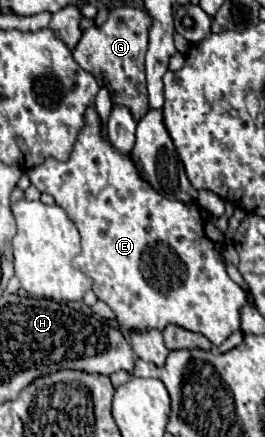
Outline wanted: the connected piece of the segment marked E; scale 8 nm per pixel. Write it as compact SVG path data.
M96 110L88 112L88 124L84 126L84 132L80 132L68 162L48 158L26 174L30 182L40 192L48 192L76 224L82 238L82 252L72 264L94 280L92 292L112 308L124 330L148 332L164 330L168 324L174 324L204 334L214 346L220 346L232 334L232 328L234 332L240 330L240 308L246 294L226 274L222 262L224 236L214 226L216 218L198 206L168 200L144 182L132 160L118 154L110 142L100 138L100 118Z

